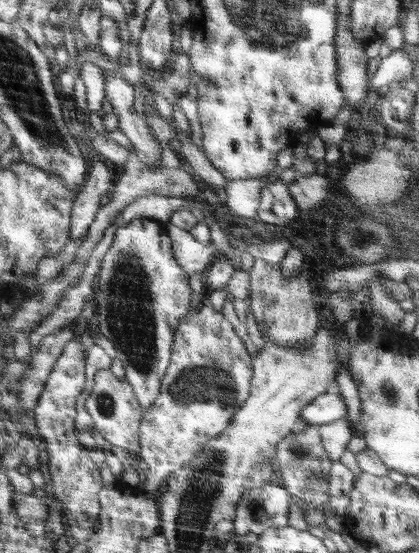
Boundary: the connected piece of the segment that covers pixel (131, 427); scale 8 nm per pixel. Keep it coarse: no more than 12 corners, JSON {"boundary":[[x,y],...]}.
{"boundary":[[97,371],[85,408],[113,445],[139,460],[142,412],[131,385]]}

